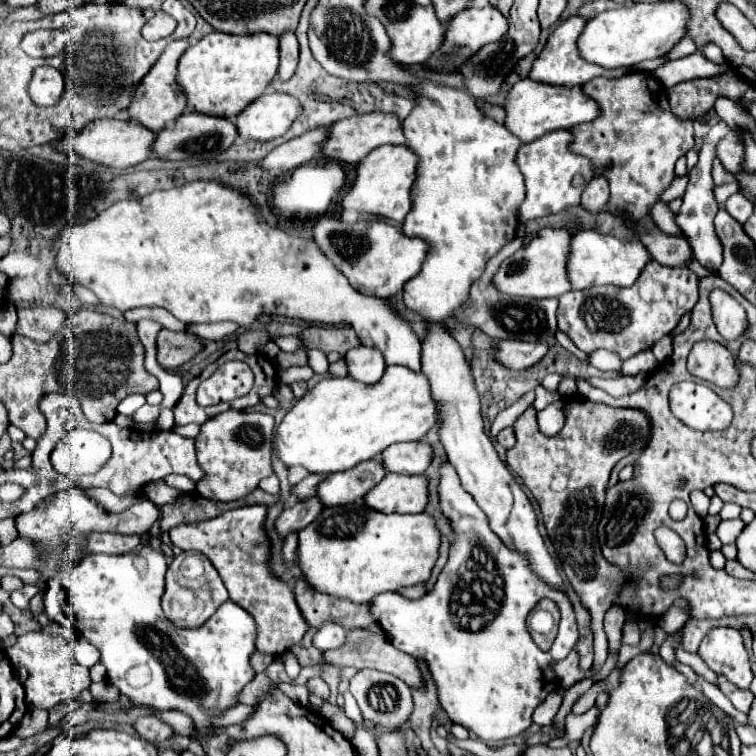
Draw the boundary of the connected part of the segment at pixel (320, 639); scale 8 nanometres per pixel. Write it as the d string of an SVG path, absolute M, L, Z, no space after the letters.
M325 623L323 627L319 627L317 635L313 637L313 645L321 651L335 649L343 643L345 643L345 629L337 623Z

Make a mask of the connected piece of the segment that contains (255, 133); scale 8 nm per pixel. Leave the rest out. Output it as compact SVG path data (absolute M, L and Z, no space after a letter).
M265 93L255 99L243 113L237 115L235 123L241 137L253 141L269 141L285 135L291 123L301 113L301 103L285 93Z

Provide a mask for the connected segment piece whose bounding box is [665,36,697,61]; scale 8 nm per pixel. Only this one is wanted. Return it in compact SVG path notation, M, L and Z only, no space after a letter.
M684 37L673 49L665 55L668 61L679 59L694 53L697 47L694 41L689 37Z

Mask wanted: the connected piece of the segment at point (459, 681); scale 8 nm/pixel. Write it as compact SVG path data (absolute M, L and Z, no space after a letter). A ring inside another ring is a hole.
M449 463L441 467L439 499L441 499L443 513L449 517L455 529L455 543L451 545L449 561L441 571L433 591L421 599L407 599L399 593L381 593L369 603L369 607L377 623L385 631L387 639L393 643L393 647L397 647L399 651L415 659L425 661L437 685L439 703L445 709L451 723L463 725L485 743L495 743L507 737L515 737L525 729L529 729L533 723L533 709L551 691L559 689L553 663L565 659L579 639L575 613L569 599L565 599L563 593L549 589L531 573L525 555L517 555L517 551L509 551L501 543L501 539L497 539L497 535L489 529L489 521L485 513L471 499L471 495L461 487L459 477ZM541 599L555 601L555 605L561 611L559 633L549 651L541 651L533 643L527 631L527 615Z

